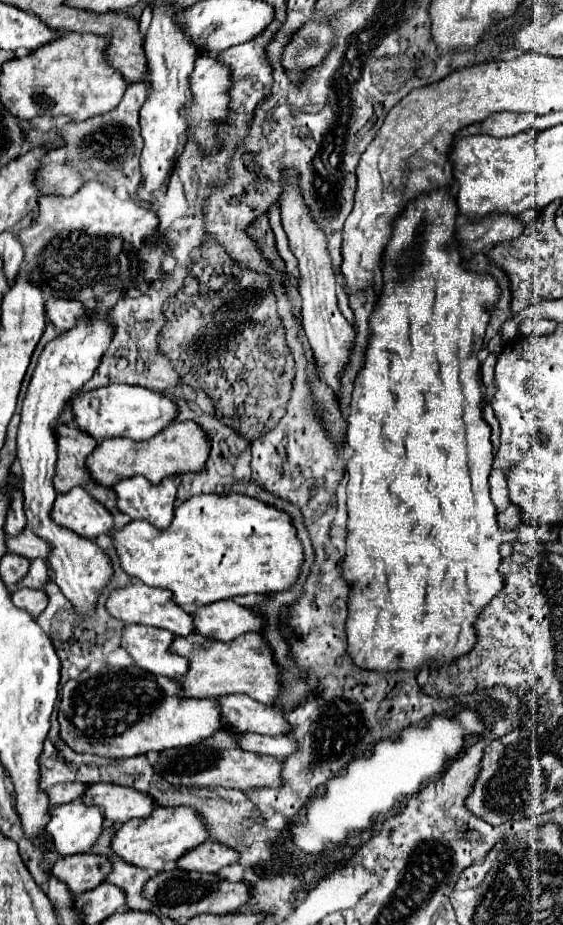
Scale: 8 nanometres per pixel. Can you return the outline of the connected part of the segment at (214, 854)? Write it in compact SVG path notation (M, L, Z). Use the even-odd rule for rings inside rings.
M204 841L196 849L190 849L176 861L176 867L182 871L200 871L200 873L218 873L222 867L238 861L238 853L220 845L216 841Z

